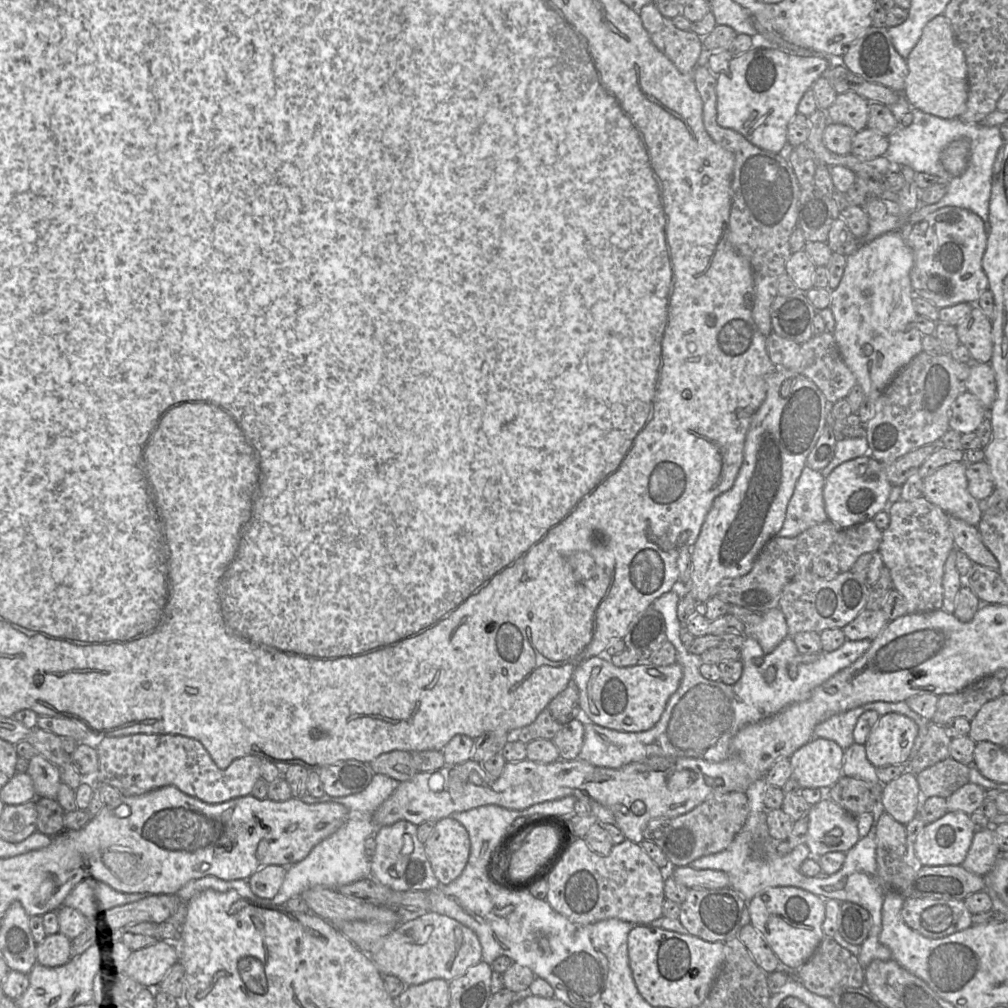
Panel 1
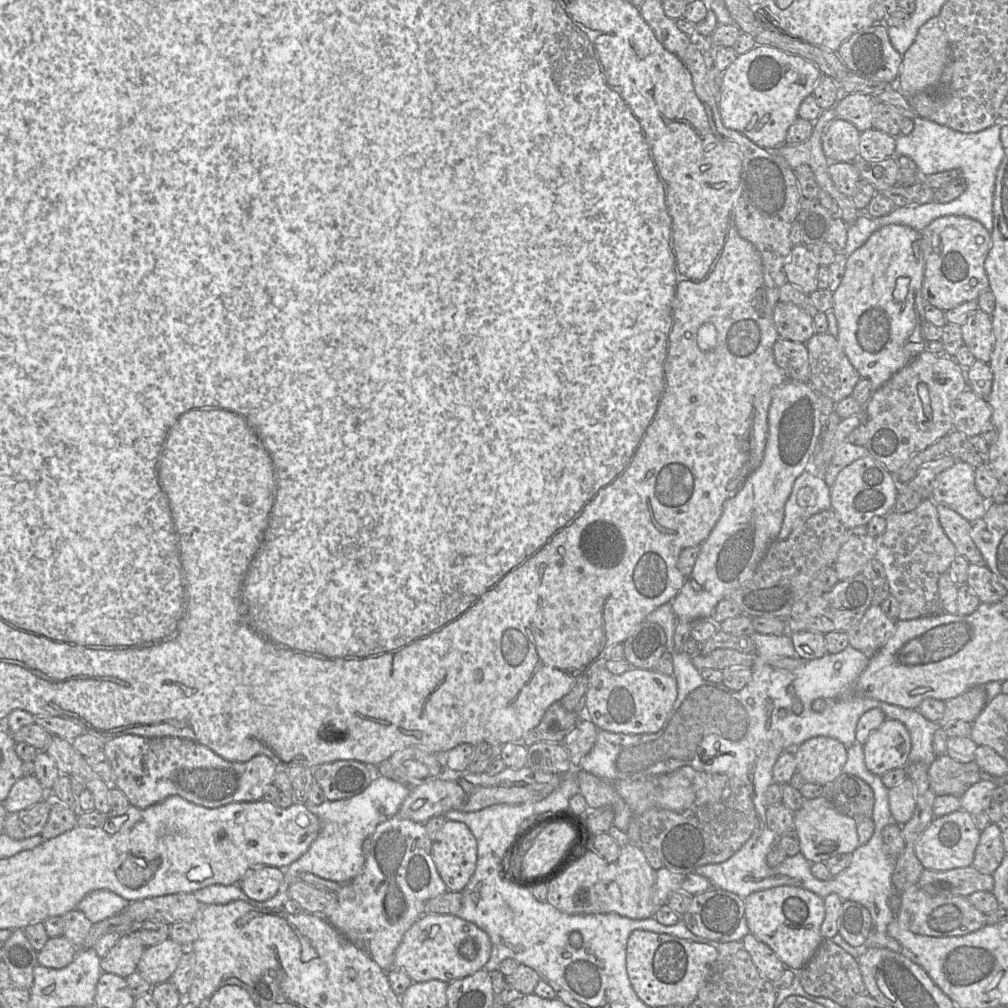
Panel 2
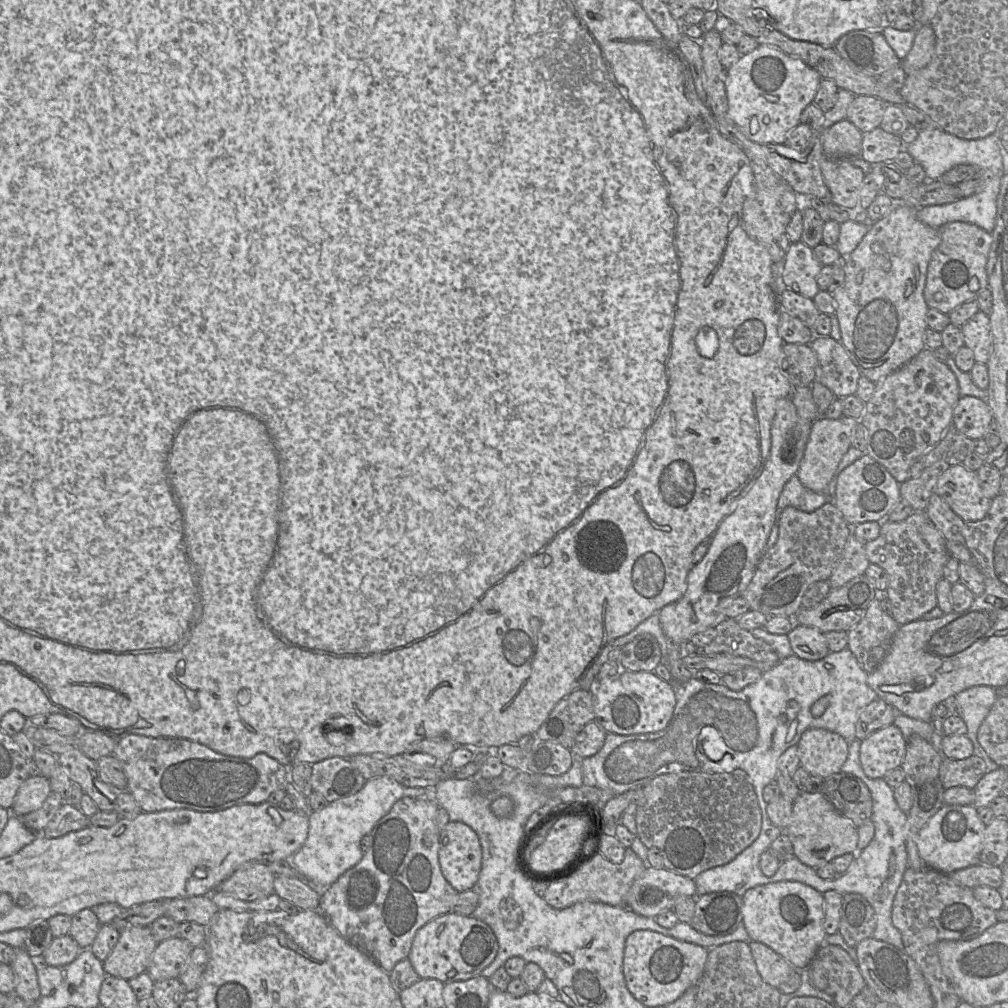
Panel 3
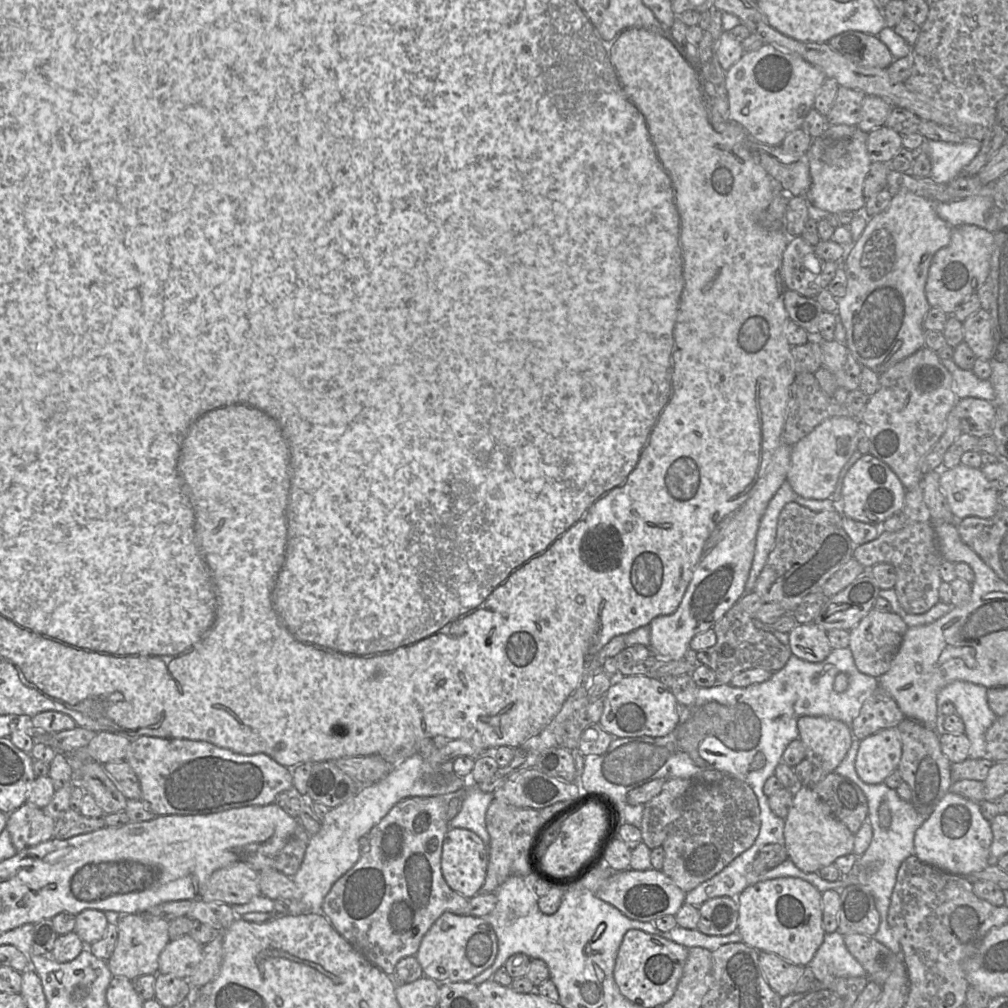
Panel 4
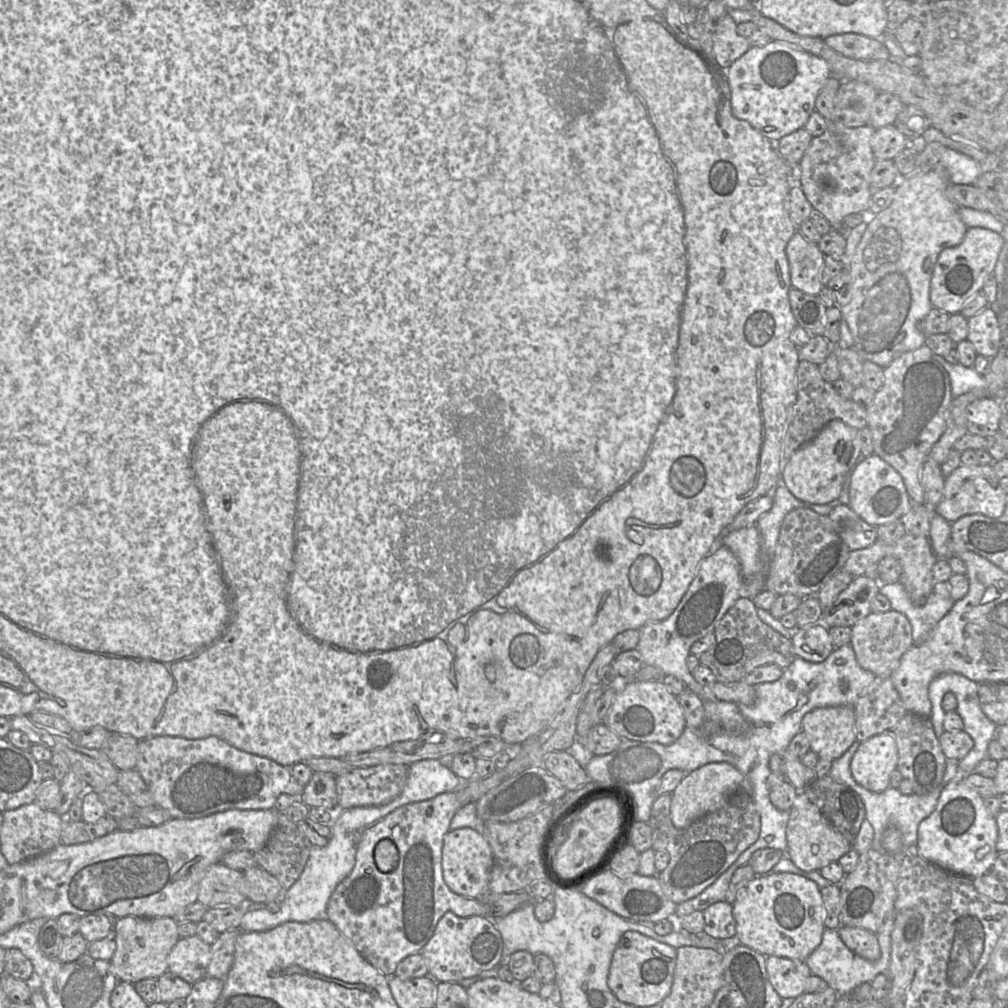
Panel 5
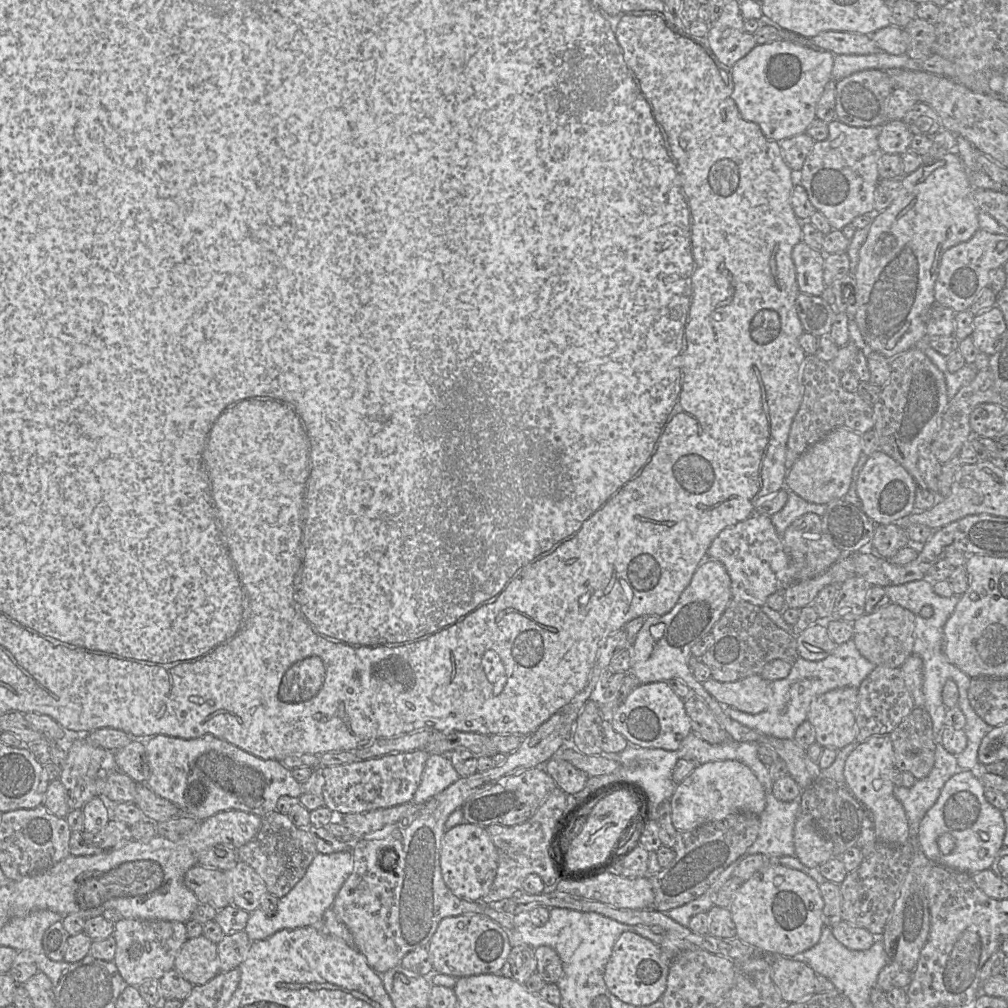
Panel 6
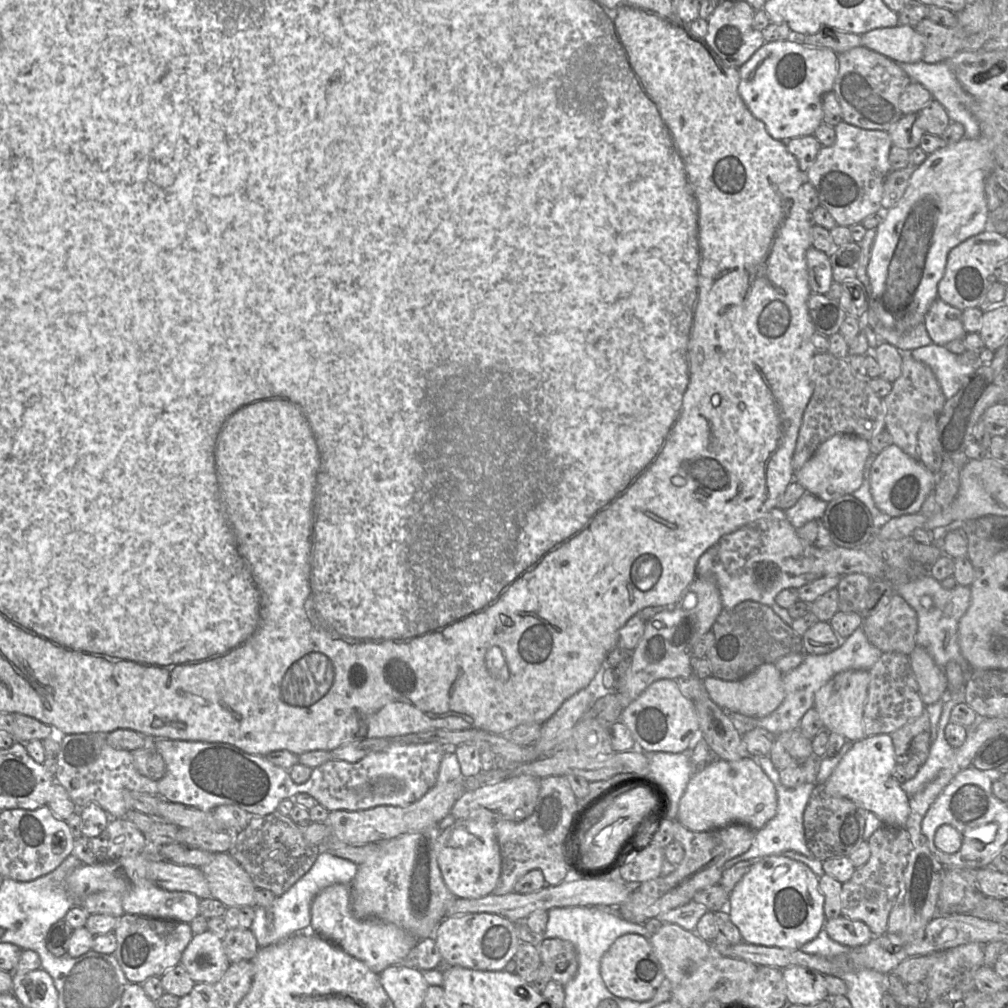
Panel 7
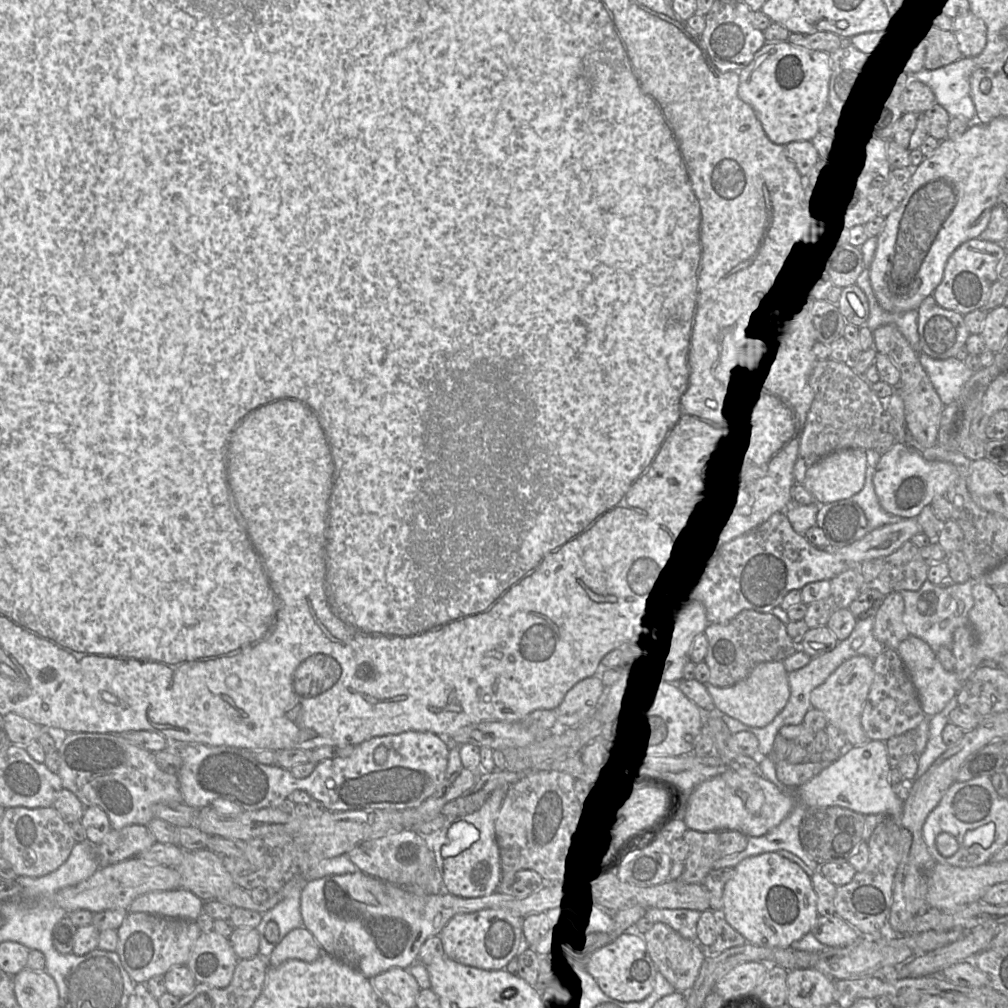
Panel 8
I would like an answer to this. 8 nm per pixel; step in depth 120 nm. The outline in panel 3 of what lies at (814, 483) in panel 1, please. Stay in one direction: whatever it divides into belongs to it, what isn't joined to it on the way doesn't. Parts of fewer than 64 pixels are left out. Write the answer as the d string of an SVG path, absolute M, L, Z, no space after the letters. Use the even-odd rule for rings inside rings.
M797 475L792 476L784 485L779 496L775 523L767 539L766 547L772 547L778 539L779 522L783 510L792 506L805 512L813 512L826 503L833 502L836 492L836 486L832 494L827 495L826 492L815 492L805 487Z

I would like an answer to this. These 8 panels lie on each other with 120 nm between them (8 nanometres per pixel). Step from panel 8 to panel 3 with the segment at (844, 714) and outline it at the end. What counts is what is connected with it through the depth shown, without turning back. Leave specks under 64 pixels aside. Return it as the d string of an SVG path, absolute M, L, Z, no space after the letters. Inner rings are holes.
M820 728L808 729L796 745L800 767L810 775L825 779L841 772L848 757L849 744L837 733Z

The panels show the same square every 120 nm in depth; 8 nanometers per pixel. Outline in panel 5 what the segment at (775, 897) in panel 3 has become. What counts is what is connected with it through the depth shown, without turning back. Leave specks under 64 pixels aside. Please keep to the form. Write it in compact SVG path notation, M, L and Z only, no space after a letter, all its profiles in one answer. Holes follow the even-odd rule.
M768 873L754 877L738 891L732 905L736 939L764 956L805 959L820 945L824 907L820 887L793 873Z

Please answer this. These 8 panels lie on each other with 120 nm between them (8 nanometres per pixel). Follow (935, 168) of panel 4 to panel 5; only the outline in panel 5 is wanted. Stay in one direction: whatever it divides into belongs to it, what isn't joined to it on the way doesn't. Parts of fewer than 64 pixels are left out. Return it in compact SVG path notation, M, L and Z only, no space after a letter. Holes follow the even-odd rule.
M945 148L937 165L947 170L953 184L972 184L985 172L978 161L951 148Z

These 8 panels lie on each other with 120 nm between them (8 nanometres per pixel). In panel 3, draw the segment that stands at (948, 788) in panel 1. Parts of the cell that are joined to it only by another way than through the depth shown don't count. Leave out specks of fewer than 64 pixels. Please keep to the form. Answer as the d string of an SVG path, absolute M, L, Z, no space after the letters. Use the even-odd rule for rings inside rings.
M973 754L962 760L943 757L939 775L945 789L964 786L974 789L990 769L991 764L983 754Z

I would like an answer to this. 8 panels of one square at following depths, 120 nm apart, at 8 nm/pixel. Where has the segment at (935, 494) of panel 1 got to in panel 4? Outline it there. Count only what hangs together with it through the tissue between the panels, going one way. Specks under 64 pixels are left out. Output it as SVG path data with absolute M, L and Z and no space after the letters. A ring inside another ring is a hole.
M963 464L951 469L943 468L939 471L939 482L956 520L962 520L968 516L990 518L995 514L1000 492L990 484L980 468L972 468Z

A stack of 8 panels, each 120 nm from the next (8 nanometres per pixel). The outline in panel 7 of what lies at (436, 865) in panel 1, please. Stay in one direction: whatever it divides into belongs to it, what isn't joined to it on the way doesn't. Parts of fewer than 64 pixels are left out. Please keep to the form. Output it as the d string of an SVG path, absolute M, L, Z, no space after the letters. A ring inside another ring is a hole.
M456 820L440 832L436 841L436 856L443 881L455 897L479 899L493 893L501 874L495 823L488 820Z

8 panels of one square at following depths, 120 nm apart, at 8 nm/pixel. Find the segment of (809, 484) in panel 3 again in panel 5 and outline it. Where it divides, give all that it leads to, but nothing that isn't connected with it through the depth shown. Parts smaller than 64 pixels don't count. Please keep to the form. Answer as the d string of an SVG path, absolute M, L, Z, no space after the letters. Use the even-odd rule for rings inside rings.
M834 419L784 461L780 484L784 484L802 501L814 504L830 503L840 496L844 476L860 453L859 430L840 419Z

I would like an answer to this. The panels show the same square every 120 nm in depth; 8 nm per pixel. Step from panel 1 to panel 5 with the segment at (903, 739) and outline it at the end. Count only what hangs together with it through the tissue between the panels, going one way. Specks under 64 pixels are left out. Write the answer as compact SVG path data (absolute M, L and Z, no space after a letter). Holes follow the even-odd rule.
M891 732L874 735L861 742L850 764L850 770L857 783L869 791L881 793L889 787L890 776L897 769L898 749Z

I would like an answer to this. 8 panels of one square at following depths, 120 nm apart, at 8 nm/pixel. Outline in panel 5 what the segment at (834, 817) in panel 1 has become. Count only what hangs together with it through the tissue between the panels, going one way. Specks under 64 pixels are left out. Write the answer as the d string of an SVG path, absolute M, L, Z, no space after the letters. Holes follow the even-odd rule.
M803 791L797 796L789 810L789 819L786 827L787 849L785 855L794 865L805 871L819 871L823 867L838 860L852 849L852 842L838 832L813 805Z

